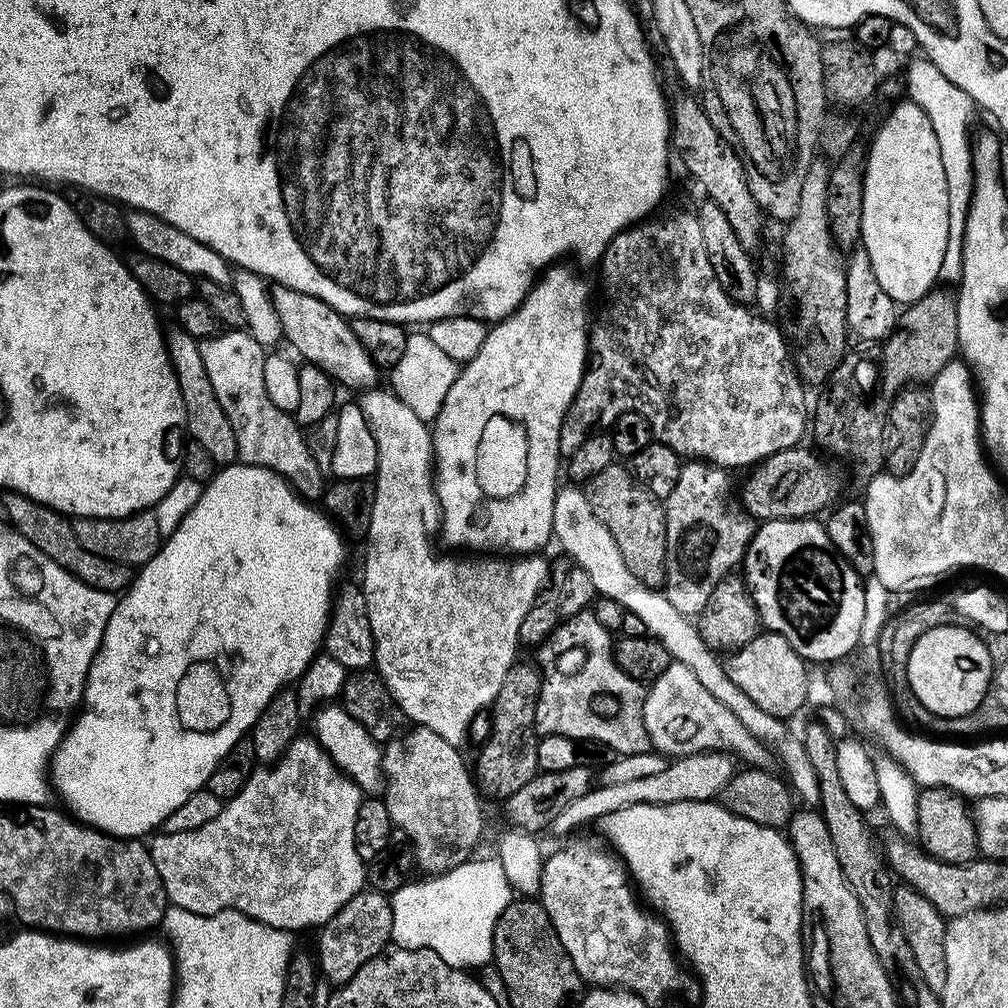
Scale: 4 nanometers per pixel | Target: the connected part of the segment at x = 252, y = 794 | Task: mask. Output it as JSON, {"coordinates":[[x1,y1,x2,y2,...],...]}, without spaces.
{"coordinates":[[299,735,287,747,284,755,277,762,270,765,261,765,253,769,243,784,242,790,234,798,225,801,224,808,213,821,206,822,206,826,198,830,160,832,151,837,149,852,154,859,154,866,162,878,163,888,167,892,168,901,173,907,188,910,191,913,209,916,210,914,225,911,236,911,246,914,264,925,274,926,286,932,295,933,306,928,320,928,330,921,340,909,357,893,363,891,367,885,367,865,357,854,355,846,354,826,363,802,364,794,348,776,337,767,325,754,324,748,315,740,315,737]]}

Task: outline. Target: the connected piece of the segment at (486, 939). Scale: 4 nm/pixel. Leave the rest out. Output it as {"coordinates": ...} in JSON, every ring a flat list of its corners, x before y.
{"coordinates":[[494,856,482,860,473,858,440,876,421,881,409,881,390,896,393,908,391,941,400,948,429,949,452,968,468,970,474,966,485,967,492,958,494,926,514,896,500,860]]}

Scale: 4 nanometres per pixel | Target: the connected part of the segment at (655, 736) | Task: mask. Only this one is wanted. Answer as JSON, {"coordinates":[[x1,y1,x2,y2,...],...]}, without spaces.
{"coordinates":[[672,662,644,693,644,726,649,745,668,758,694,755,696,752,724,752,744,759,748,766,764,766,769,762,769,749,759,740,686,666]]}

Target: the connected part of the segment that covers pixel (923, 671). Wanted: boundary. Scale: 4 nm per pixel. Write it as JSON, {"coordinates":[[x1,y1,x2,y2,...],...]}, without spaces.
{"coordinates":[[939,622,932,628,928,628,910,650,908,658,908,680,910,690,914,697,926,710,930,710,935,716,965,716,970,714,982,702,982,698,988,689,988,683,992,681,992,650,986,643,983,635,975,636,971,627,963,623,945,624]]}

